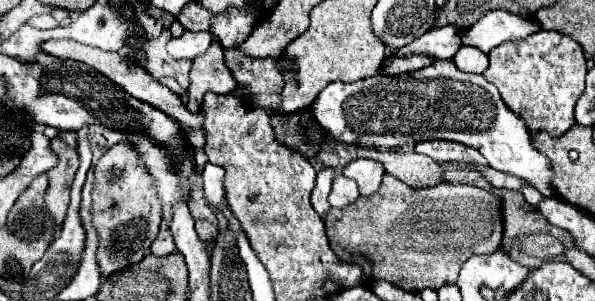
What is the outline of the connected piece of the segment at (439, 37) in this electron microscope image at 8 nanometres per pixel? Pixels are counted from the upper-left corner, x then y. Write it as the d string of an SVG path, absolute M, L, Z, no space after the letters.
M442 26L442 28L426 32L424 36L414 40L412 44L408 44L400 50L394 50L390 56L408 56L414 52L426 52L434 58L452 58L458 48L460 48L460 36L458 36L456 28Z

